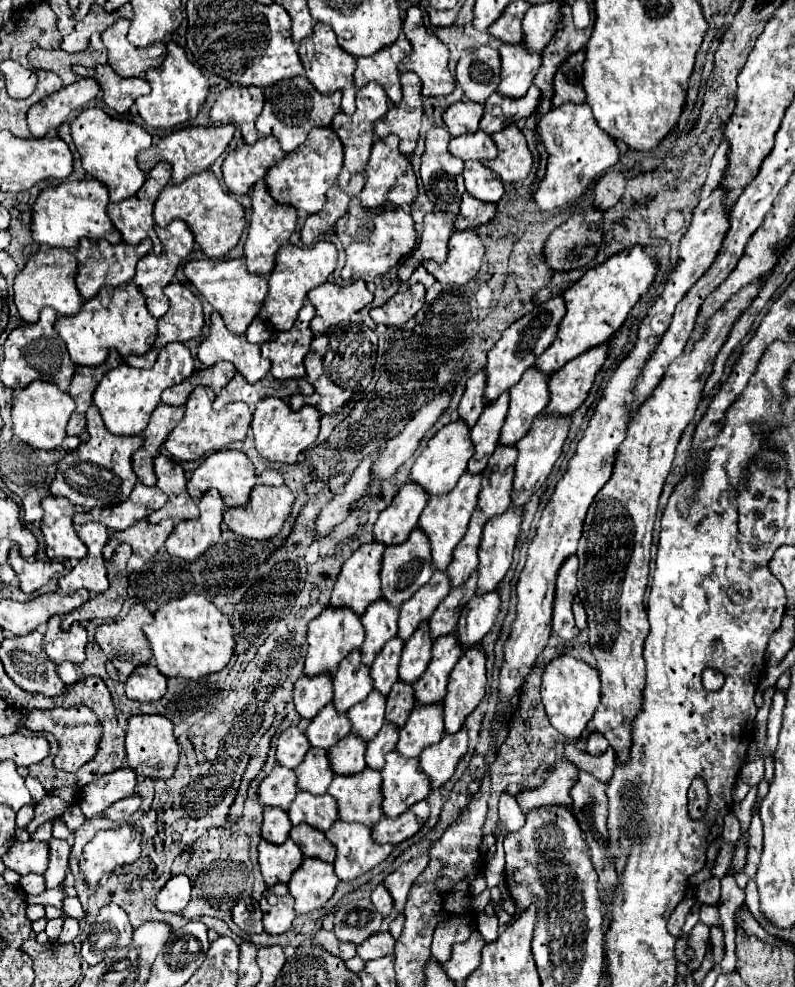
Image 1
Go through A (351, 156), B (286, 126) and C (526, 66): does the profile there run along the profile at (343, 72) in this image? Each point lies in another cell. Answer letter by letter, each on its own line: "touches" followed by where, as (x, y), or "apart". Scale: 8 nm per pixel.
A: touches (354, 105)
B: touches (325, 94)
C: apart

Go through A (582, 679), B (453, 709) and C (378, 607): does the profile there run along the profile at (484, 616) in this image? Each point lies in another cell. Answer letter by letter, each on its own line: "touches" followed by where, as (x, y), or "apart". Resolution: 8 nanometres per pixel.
A: apart
B: touches (472, 645)
C: apart

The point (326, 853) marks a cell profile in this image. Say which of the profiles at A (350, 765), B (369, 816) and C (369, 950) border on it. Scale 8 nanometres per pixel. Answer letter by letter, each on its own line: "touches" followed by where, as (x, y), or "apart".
A: apart
B: apart
C: apart

